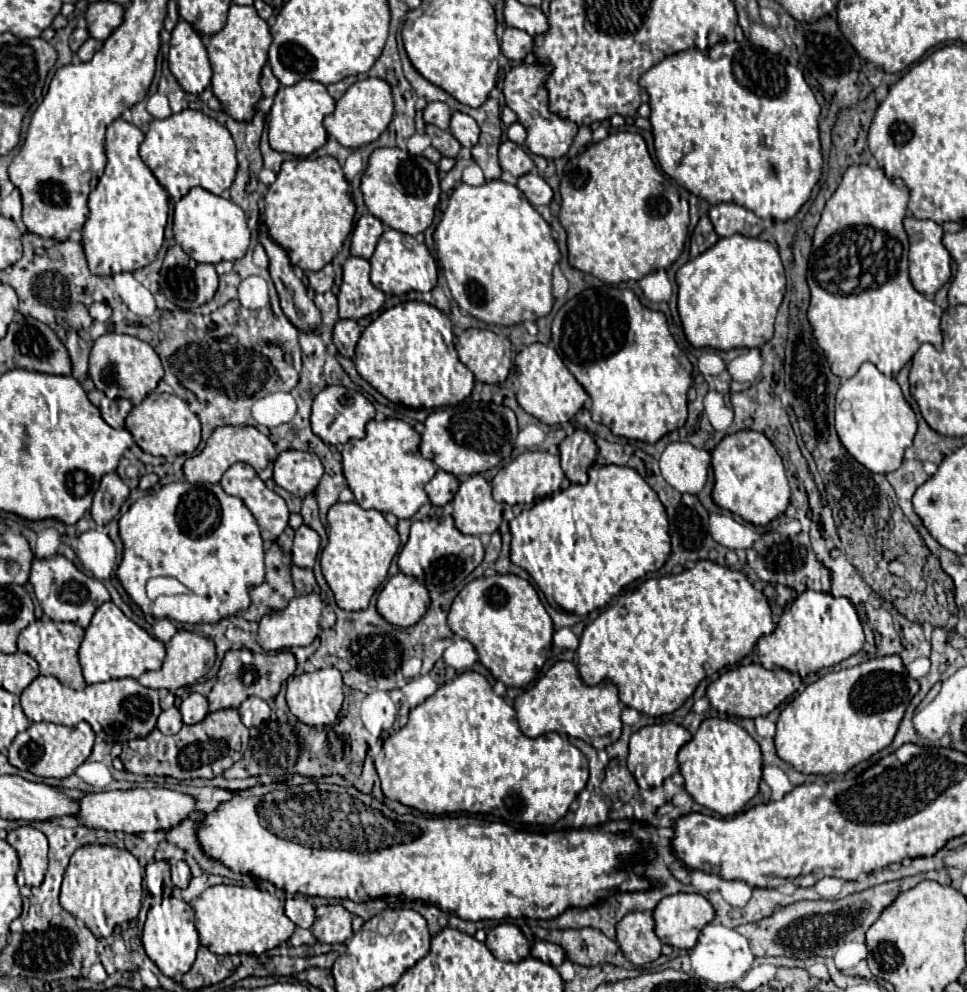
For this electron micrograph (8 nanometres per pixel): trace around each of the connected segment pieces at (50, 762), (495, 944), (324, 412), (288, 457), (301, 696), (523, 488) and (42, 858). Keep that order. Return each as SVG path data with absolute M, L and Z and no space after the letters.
M33 722L25 732L17 734L13 744L9 746L9 762L19 770L29 770L35 776L45 778L67 778L81 766L93 748L93 728L87 722L79 722L77 726L57 726L51 722Z
M499 924L491 932L487 932L485 946L491 954L503 962L519 962L529 958L529 950L533 942L515 926L515 924Z
M327 386L313 400L313 412L311 412L313 434L333 446L345 444L351 438L365 438L365 426L373 418L375 418L373 404L361 392L345 386Z
M285 450L273 462L273 480L287 492L305 498L323 476L323 464L311 452Z
M325 668L315 672L305 672L299 676L291 676L287 680L287 704L291 712L309 726L329 726L337 720L343 702L343 678L339 670Z
M523 452L515 460L511 460L507 466L499 470L499 474L491 480L493 486L493 498L497 502L515 506L515 504L531 504L533 500L541 500L543 496L559 490L561 480L565 478L561 466L559 466L559 456L549 454L549 452Z
M21 826L7 834L7 842L19 854L19 866L27 886L39 886L47 872L47 838L33 826Z

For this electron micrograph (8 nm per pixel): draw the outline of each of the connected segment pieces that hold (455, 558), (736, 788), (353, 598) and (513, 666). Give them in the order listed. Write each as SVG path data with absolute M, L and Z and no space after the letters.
M439 516L431 520L419 520L411 524L411 534L403 550L399 552L397 566L405 576L413 576L431 594L441 594L457 588L483 560L483 544L477 536L461 534L451 516Z
M703 720L691 742L679 750L679 772L685 778L683 788L697 804L721 816L741 812L743 806L759 792L761 768L763 762L759 744L731 720Z
M335 502L327 512L329 544L321 552L321 572L343 610L369 606L377 586L385 580L389 564L399 550L399 534L377 510L363 510L357 502Z
M493 574L471 580L455 596L451 610L447 614L447 624L455 636L465 638L475 646L479 654L479 662L493 674L495 680L501 680L505 686L515 686L515 688L525 688L539 676L553 642L553 622L545 606L541 604L535 588L531 586L529 580L523 580L515 574Z

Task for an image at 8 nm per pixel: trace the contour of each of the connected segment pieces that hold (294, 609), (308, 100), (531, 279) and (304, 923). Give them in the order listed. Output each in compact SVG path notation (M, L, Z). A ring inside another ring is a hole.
M311 592L305 596L295 596L289 606L281 612L271 612L261 618L259 630L257 630L257 642L263 650L281 650L281 648L293 648L293 646L309 646L317 634L319 634L319 618L321 618L323 602L319 594Z
M301 80L295 86L279 88L269 112L269 122L267 122L269 146L275 152L285 152L293 156L309 156L317 152L327 142L323 118L331 114L333 110L335 110L335 100L329 96L327 88L321 82Z
M491 180L483 186L459 184L433 232L433 240L443 276L461 312L499 326L515 326L525 320L535 322L551 312L551 270L559 262L559 248L551 238L551 226L527 202L527 198L523 198L523 192L517 186L503 180Z
M302 895L287 898L287 902L285 902L285 914L287 914L287 918L291 922L295 922L301 928L311 928L313 920L315 920L315 908Z

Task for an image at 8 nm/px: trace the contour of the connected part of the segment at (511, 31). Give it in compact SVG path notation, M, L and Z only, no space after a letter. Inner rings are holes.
M505 28L501 38L501 52L509 60L523 60L533 48L533 38L519 28Z

